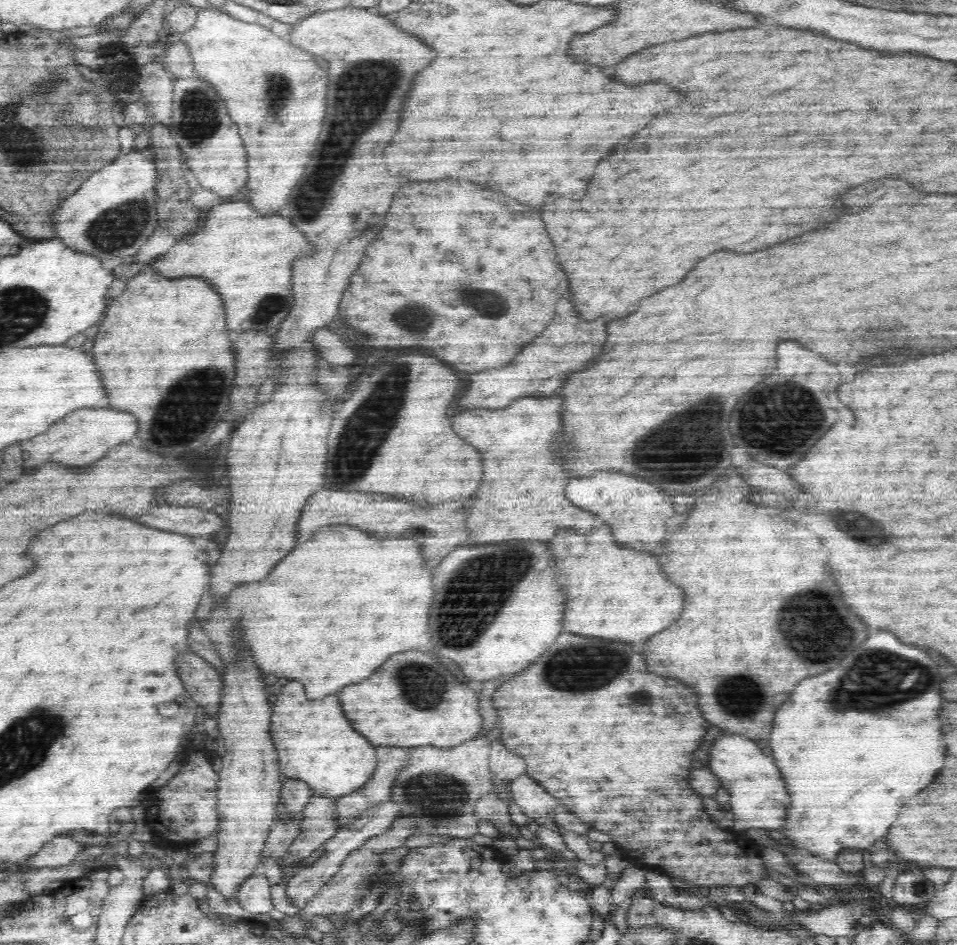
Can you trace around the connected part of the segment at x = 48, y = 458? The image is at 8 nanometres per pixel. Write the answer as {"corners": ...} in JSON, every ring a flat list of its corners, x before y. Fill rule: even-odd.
{"corners":[[78,408,70,414,66,414,62,420,58,420,54,426,50,426,48,432,22,442,24,472,20,472,20,474,32,474,30,472,32,468,36,468,38,464,46,464,46,462,60,463,66,467,80,467,90,464,90,462,104,456,110,446,130,440,132,436,134,436,134,418,130,414,118,412,118,410,108,410,108,408]]}

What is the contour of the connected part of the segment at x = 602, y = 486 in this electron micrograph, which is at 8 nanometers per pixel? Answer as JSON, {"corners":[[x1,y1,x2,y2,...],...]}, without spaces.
{"corners":[[600,472,588,478,570,478,564,494,574,506,598,516,600,522,610,528,612,538,620,548,632,548,638,552,648,552,658,546,658,542,668,532,666,520,674,512,669,494,662,492,660,487,632,476,612,472]]}

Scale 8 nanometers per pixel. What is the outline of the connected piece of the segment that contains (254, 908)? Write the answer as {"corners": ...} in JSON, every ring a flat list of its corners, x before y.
{"corners":[[263,873,254,874,246,880,238,892,237,902,244,910,252,913,272,912,270,884]]}

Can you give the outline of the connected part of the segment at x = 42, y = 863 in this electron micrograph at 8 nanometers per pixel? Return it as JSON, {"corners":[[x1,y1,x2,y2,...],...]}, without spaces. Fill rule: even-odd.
{"corners":[[57,836,27,862,27,868,66,867,75,862,76,854,81,849,80,844,70,836]]}

